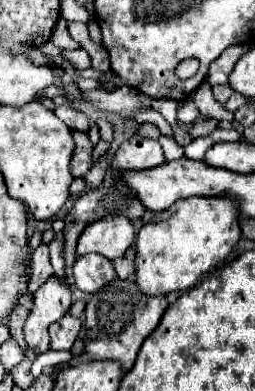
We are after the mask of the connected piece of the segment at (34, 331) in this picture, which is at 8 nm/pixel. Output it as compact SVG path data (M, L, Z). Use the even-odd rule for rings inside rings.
M51 276L33 298L33 310L25 322L23 334L27 344L37 352L49 350L49 326L63 318L71 306L71 286L57 276Z

